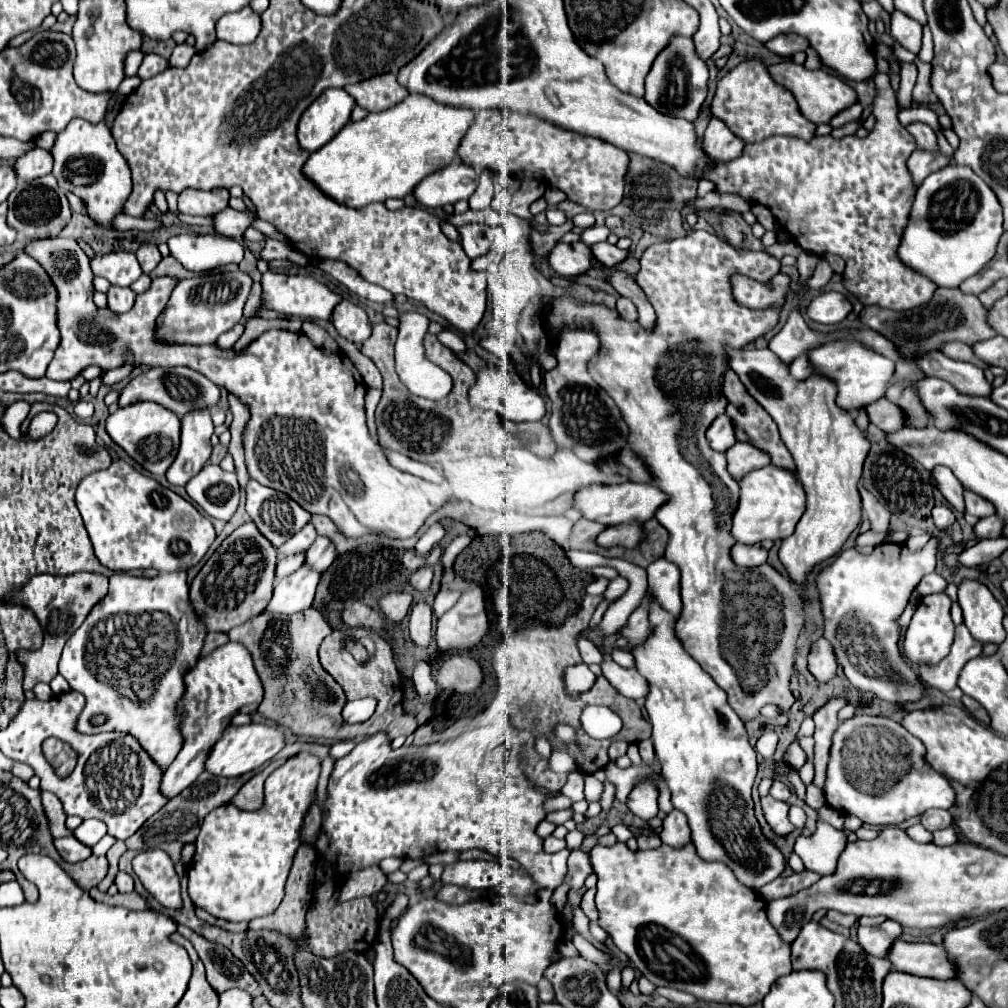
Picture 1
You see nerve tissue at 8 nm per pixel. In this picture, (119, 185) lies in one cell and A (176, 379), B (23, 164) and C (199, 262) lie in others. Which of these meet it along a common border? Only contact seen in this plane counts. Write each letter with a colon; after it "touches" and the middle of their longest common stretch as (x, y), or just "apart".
A: apart
B: touches (52, 161)
C: apart

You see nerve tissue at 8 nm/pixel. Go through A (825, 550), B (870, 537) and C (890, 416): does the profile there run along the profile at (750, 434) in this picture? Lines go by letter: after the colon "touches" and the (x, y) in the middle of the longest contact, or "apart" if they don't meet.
A: touches (769, 415)
B: apart
C: apart

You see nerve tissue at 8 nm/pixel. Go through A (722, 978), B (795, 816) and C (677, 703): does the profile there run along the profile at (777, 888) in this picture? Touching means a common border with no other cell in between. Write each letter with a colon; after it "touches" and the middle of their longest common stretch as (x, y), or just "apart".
A: touches (759, 895)
B: apart
C: touches (767, 883)

